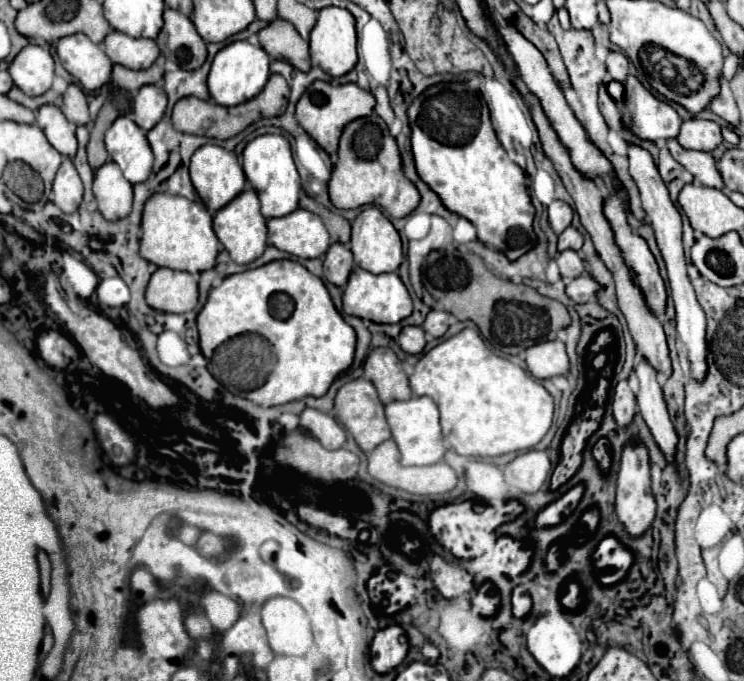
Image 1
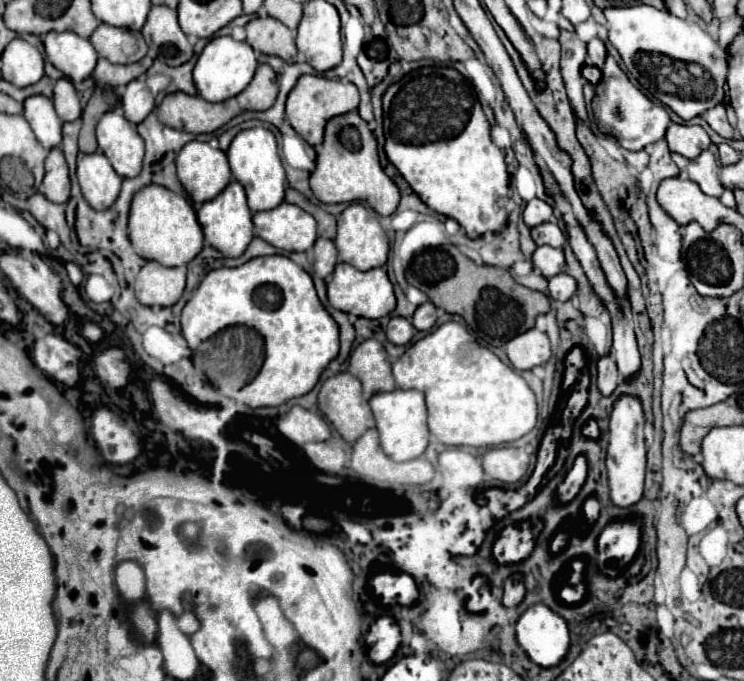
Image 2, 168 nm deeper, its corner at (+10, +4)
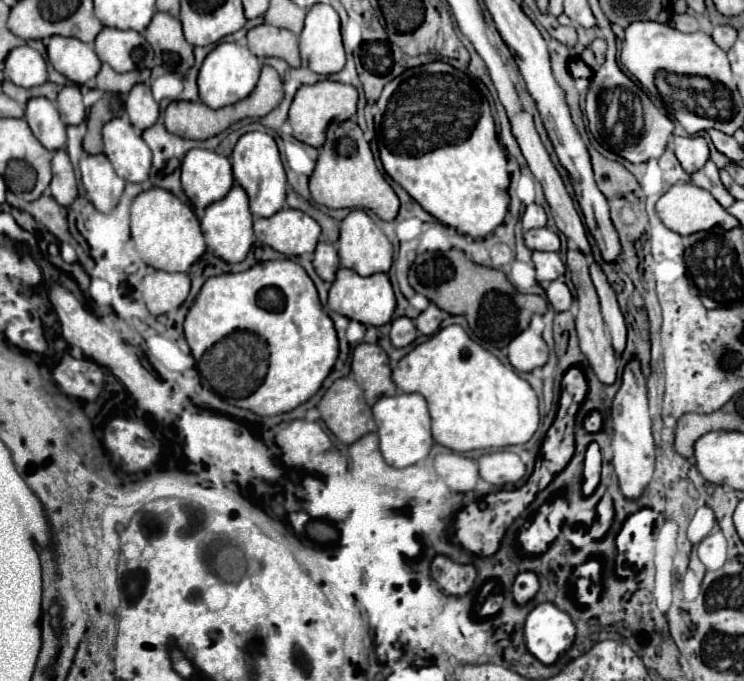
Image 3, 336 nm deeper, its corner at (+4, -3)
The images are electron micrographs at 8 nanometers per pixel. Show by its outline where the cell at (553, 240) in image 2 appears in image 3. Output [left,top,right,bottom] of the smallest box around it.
[523,227,561,251]

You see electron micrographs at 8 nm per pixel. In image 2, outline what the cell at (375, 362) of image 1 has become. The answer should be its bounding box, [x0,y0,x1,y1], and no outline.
[349,340,395,400]

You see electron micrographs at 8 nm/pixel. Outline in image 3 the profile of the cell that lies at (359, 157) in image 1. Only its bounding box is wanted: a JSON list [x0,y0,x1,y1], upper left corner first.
[309,119,399,221]

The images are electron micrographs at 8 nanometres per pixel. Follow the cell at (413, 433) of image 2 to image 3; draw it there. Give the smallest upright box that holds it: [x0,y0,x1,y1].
[373,387,431,467]

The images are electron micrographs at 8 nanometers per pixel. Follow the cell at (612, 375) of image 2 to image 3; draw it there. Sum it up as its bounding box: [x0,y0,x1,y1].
[567,249,617,385]

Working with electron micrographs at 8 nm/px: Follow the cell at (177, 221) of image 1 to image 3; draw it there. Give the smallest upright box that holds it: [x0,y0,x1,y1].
[131,187,205,271]

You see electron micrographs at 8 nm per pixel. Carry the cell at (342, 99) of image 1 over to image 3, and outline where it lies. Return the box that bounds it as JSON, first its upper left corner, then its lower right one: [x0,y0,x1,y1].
[289,81,357,147]

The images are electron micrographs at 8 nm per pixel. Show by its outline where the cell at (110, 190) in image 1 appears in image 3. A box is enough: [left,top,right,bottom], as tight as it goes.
[81,153,125,213]

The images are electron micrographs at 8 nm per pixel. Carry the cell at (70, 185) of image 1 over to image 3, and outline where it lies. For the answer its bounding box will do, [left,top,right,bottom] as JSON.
[49,149,77,205]

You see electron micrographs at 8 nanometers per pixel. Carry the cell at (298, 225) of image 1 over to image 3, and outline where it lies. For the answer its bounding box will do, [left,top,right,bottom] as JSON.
[253,209,321,257]

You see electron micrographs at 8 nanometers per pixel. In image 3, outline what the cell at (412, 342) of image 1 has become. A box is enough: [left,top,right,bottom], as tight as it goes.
[391,317,417,347]

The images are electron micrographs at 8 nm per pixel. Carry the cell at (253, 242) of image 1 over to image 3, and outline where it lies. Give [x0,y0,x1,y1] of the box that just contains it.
[201,183,253,263]

